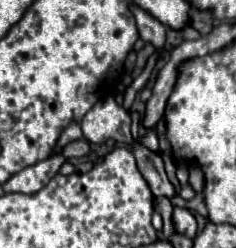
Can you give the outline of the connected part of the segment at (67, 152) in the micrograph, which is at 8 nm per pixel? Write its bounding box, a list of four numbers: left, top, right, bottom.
[64,140,92,158]

